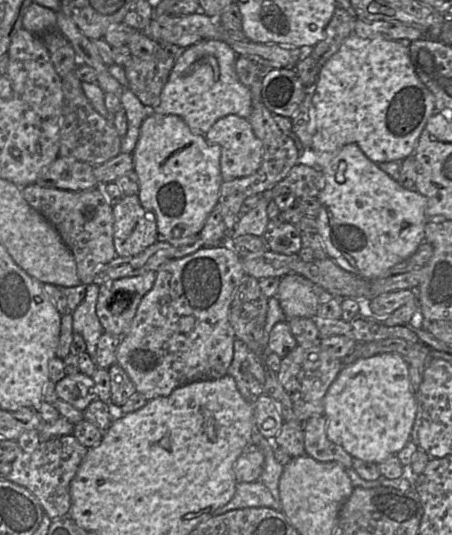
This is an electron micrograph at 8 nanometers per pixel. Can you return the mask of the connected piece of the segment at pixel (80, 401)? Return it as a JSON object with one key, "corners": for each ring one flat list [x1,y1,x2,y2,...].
{"corners":[[82,372,66,375,56,383,55,389,58,398,71,404,81,412,97,398,93,378]]}

